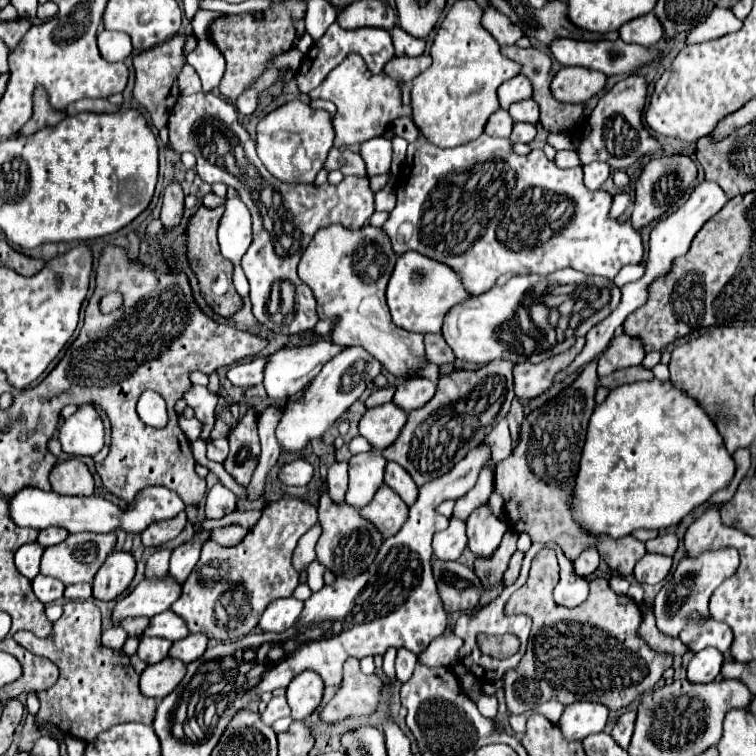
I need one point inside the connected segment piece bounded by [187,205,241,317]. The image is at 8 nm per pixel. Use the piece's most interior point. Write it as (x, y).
(213, 271)

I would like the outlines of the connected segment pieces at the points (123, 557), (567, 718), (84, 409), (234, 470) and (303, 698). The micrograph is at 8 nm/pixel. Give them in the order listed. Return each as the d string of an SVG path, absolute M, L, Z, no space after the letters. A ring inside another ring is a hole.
M113 551L107 557L107 563L99 569L99 575L93 579L93 597L99 601L117 599L133 581L135 575L135 557L129 551Z
M589 701L571 703L565 707L559 719L559 729L567 741L583 741L585 737L601 733L605 729L607 713L609 709L603 707L601 703Z
M81 403L77 411L63 421L59 441L67 455L93 457L105 445L105 425L91 403Z
M249 407L247 413L237 421L237 425L227 435L227 441L231 451L223 465L227 473L231 473L241 485L249 485L261 453L261 445L257 437L255 407Z
M303 671L295 675L287 687L291 717L295 721L307 719L319 707L321 695L323 695L323 681L315 671Z

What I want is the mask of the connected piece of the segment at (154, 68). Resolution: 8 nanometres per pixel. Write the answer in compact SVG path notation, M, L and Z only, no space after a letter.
M175 35L171 41L167 43L161 43L159 47L151 47L147 51L141 51L133 57L133 67L135 67L135 87L133 87L133 97L139 105L143 105L151 119L153 119L153 125L157 129L163 129L167 127L167 121L169 121L169 113L171 109L175 107L177 101L171 101L171 91L177 83L177 75L185 63L183 59L183 45L185 45L185 37L181 35Z

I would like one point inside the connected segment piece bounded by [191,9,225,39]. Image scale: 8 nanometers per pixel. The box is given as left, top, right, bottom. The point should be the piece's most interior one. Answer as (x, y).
(202, 22)

